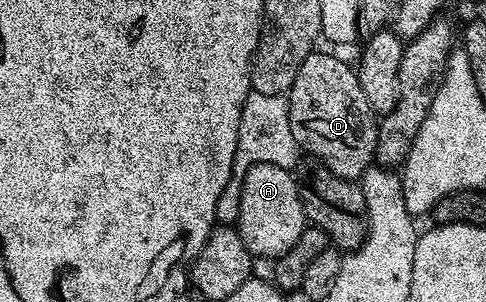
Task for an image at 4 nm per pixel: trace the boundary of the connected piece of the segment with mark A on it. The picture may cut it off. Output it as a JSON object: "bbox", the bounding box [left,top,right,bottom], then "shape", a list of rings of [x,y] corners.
{"bbox":[239,164,307,260],"shape":[[[255,164],[243,177],[239,234],[252,257],[274,260],[289,252],[307,227],[298,181],[283,166]]]}

